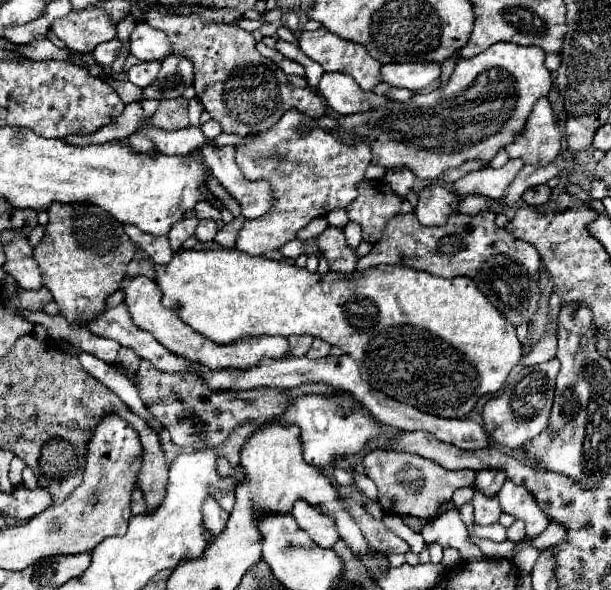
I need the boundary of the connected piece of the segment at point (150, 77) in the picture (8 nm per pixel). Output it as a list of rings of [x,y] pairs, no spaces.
[[[140,62],[128,70],[128,78],[138,88],[144,88],[156,80],[160,66],[162,66],[162,62]]]

